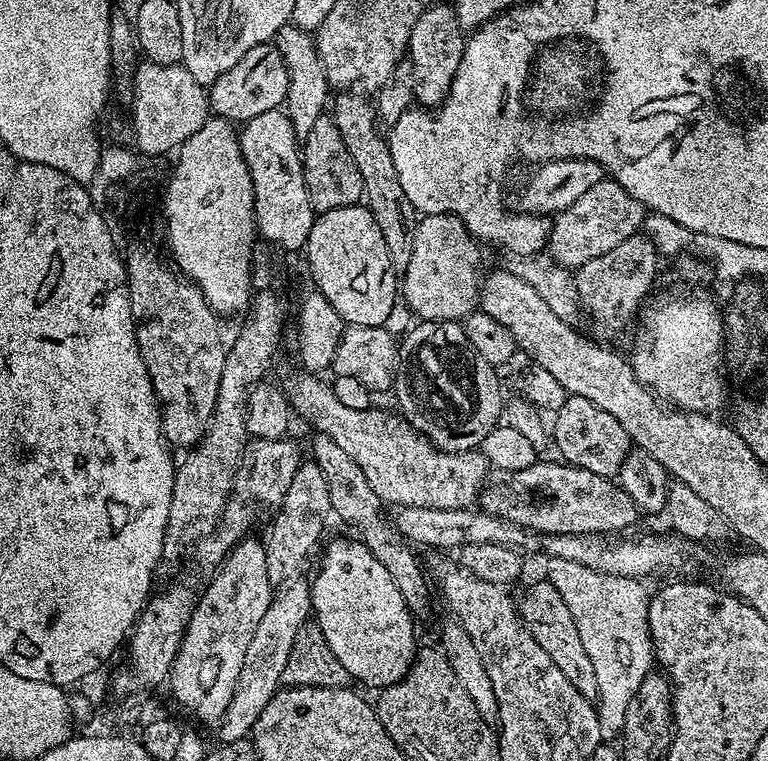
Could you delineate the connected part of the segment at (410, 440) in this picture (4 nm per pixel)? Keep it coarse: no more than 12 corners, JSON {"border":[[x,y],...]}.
{"border":[[298,370],[297,417],[334,438],[381,501],[469,508],[482,451],[441,452],[407,423],[350,410]]}

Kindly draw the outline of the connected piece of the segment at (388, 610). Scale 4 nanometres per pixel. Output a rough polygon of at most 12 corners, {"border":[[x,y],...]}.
{"border":[[340,540],[312,612],[353,681],[401,680],[414,612],[363,542]]}

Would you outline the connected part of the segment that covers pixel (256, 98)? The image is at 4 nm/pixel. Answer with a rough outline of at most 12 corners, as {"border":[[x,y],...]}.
{"border":[[275,43],[254,46],[207,89],[221,120],[247,122],[288,99]]}

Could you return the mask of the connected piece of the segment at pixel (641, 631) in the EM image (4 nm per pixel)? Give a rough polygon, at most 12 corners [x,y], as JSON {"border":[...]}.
{"border":[[549,559],[599,695],[627,705],[653,671],[639,579]]}

